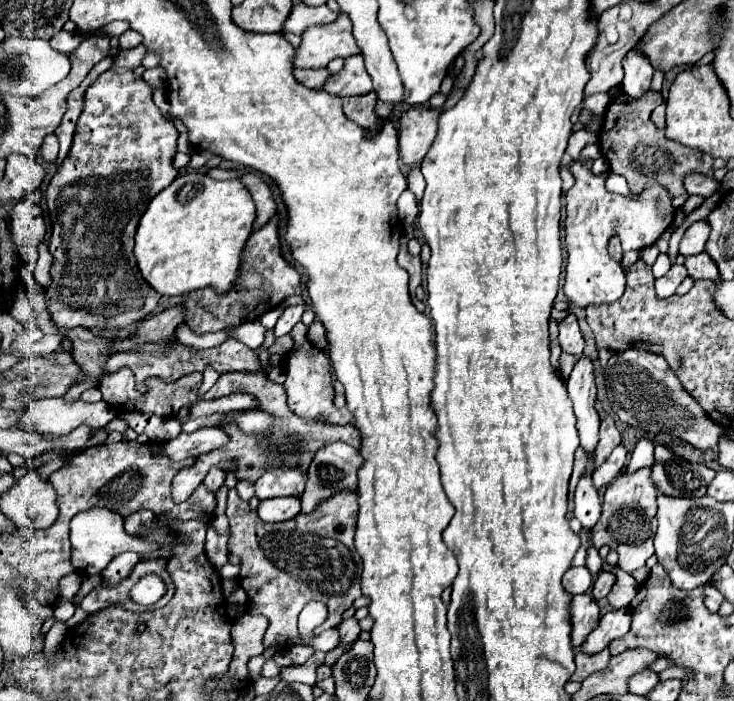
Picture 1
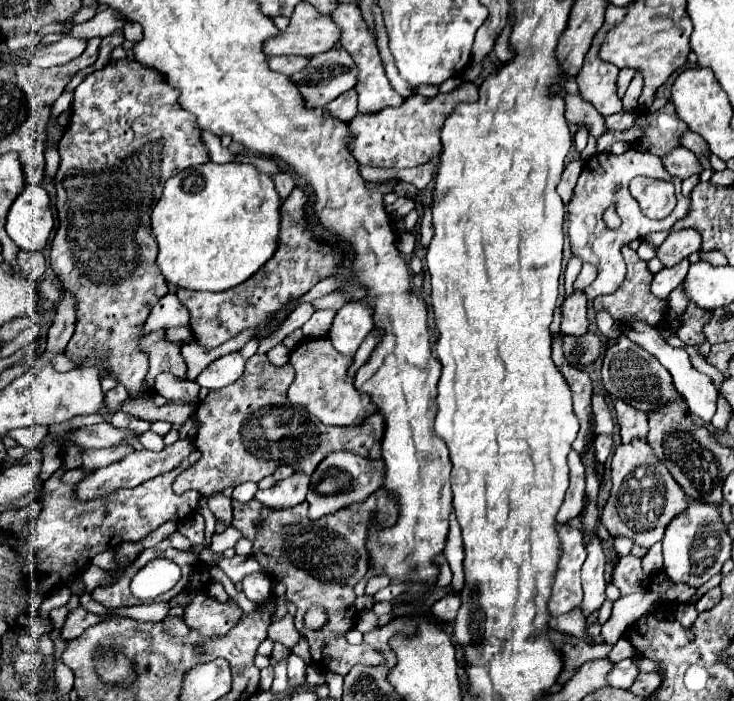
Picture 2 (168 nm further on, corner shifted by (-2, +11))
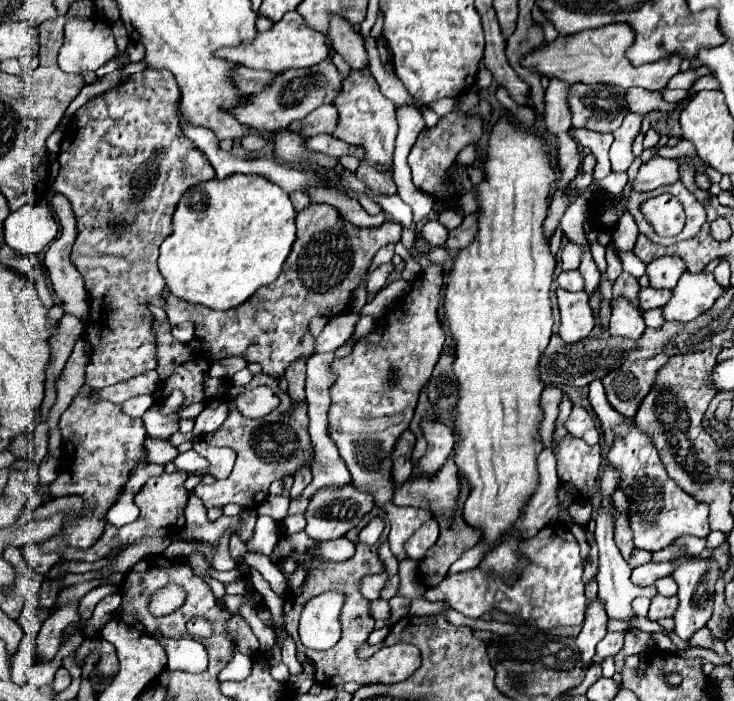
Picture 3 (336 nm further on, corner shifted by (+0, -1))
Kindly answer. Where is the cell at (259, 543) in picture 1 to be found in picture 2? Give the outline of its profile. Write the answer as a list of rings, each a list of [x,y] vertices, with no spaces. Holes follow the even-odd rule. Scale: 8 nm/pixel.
[[[386,490],[372,492],[364,502],[354,502],[346,508],[340,508],[334,514],[322,516],[318,520],[310,520],[308,532],[308,502],[302,502],[288,510],[270,510],[262,508],[256,500],[238,502],[232,500],[234,516],[232,526],[242,532],[244,538],[252,542],[252,556],[260,562],[260,566],[268,568],[272,578],[286,586],[286,594],[274,598],[274,614],[272,622],[280,620],[288,612],[288,604],[294,604],[296,610],[296,630],[308,638],[310,654],[318,668],[330,670],[346,676],[354,664],[382,664],[382,656],[374,648],[352,646],[344,636],[336,638],[336,634],[344,634],[352,630],[356,624],[354,610],[354,584],[364,578],[368,572],[368,556],[366,556],[366,520],[370,520],[370,512],[378,508],[382,516],[394,516],[394,504],[386,504]],[[310,606],[324,606],[328,614],[328,622],[320,630],[310,630],[304,624],[304,614]]]

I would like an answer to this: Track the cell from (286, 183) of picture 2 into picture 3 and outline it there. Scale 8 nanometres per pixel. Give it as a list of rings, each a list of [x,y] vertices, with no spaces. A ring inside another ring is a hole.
[[[304,190],[292,192],[292,204],[294,204],[294,208],[300,212],[300,210],[304,210],[304,208],[308,208],[308,206],[312,204],[312,198],[310,198],[308,192],[304,192]]]

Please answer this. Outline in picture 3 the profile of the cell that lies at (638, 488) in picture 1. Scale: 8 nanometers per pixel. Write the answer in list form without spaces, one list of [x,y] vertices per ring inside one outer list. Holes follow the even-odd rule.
[[[630,418],[614,426],[614,446],[608,452],[608,460],[612,460],[612,464],[624,472],[622,490],[630,496],[630,518],[636,548],[656,552],[666,548],[682,534],[706,538],[712,532],[708,524],[708,504],[678,488],[678,484],[668,476],[650,436],[640,432]]]

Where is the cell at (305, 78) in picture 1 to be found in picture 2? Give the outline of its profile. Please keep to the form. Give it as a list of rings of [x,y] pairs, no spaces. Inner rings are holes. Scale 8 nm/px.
[[[268,56],[268,64],[276,72],[292,76],[294,72],[304,70],[310,64],[310,58],[302,58],[302,56]]]

